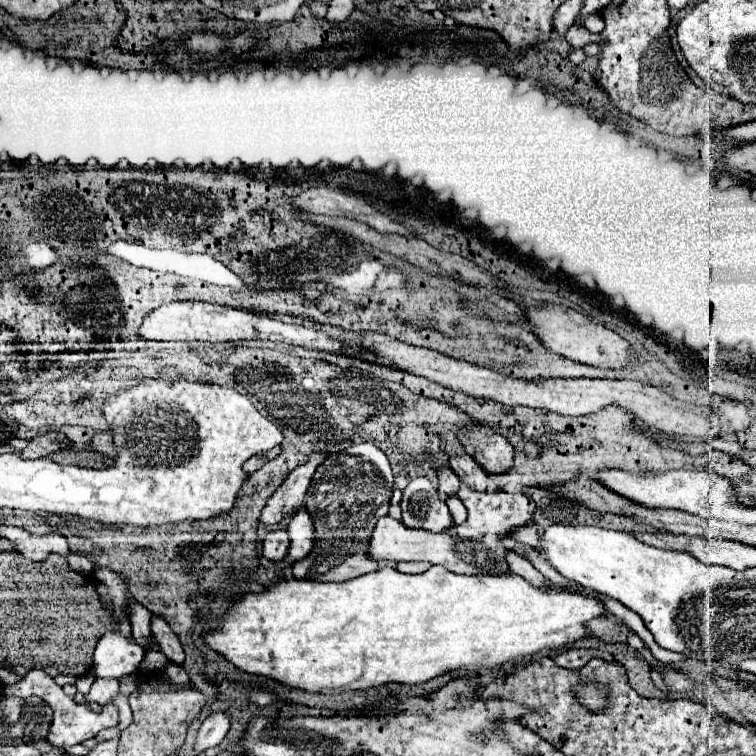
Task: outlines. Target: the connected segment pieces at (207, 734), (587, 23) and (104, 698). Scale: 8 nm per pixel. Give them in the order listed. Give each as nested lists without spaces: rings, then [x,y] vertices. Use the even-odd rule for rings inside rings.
[[[212,712],[200,726],[194,742],[194,752],[202,754],[210,746],[218,746],[230,728],[230,718],[222,712]]]
[[[590,14],[590,16],[584,16],[584,28],[586,30],[590,30],[590,32],[594,32],[594,34],[600,34],[602,30],[604,30],[604,22],[602,22],[602,18],[598,16],[598,14]]]
[[[94,680],[90,694],[88,694],[88,700],[106,706],[114,700],[118,690],[120,690],[120,680]]]

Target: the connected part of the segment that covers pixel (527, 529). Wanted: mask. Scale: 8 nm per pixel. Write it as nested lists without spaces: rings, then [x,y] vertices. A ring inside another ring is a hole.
[[[524,524],[522,528],[516,528],[514,532],[510,532],[510,538],[516,540],[516,542],[524,542],[524,544],[530,544],[532,548],[536,548],[536,542],[538,542],[538,526],[536,524]]]

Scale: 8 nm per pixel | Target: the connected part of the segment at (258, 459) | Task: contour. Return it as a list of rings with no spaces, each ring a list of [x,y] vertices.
[[[276,446],[276,448],[272,448],[270,452],[266,452],[266,454],[262,454],[262,456],[254,456],[252,460],[248,460],[246,464],[244,464],[244,468],[252,474],[254,470],[260,470],[268,460],[272,460],[272,458],[276,458],[278,456],[278,452],[282,452],[282,448],[280,446]]]

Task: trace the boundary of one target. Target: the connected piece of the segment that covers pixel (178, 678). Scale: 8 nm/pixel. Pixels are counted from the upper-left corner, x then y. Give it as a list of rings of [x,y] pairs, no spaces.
[[[166,664],[164,668],[166,676],[170,676],[170,682],[176,684],[176,686],[182,686],[182,688],[188,688],[190,686],[190,678],[186,674],[186,670],[182,666],[176,666],[176,664]]]

